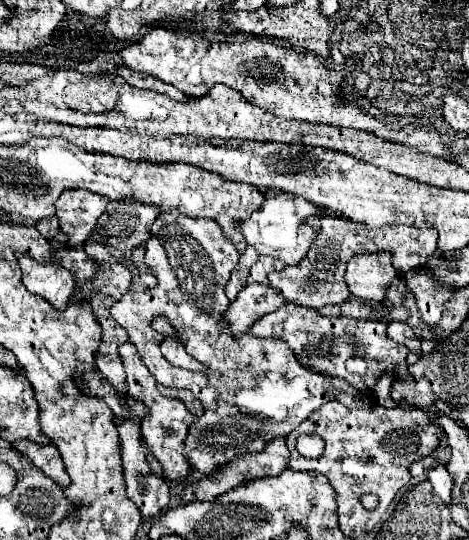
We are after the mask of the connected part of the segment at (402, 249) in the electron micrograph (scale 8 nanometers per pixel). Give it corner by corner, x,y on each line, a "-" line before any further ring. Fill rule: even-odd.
322,211
318,215
322,227
318,235
314,237
314,243
310,245
310,251
302,259
302,263
284,267
282,271
274,271
268,275
270,287
276,287
286,303
298,303
300,307
312,307
320,309
324,305
344,303
350,297
350,291
344,281
346,263
356,253
374,253
374,251
392,251
392,263
396,271
402,275
412,267
424,267
426,259
434,255
438,231
434,229
418,229
410,225
396,225
390,223
390,227
372,229
366,227
366,223
354,223
334,211

